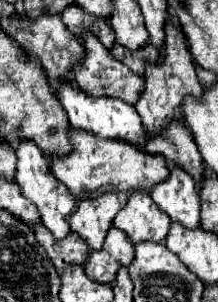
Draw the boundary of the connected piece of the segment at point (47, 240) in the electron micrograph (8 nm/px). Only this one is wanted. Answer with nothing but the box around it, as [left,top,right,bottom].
[34,224,88,274]

